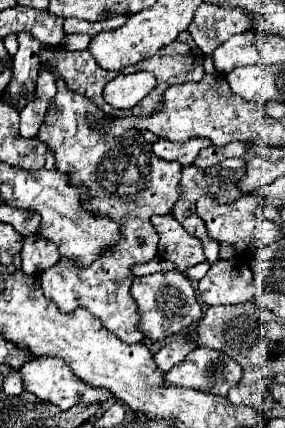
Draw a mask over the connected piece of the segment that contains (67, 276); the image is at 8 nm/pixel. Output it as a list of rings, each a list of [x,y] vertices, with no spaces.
[[[54,74],[54,78],[58,92],[48,106],[36,138],[54,152],[56,170],[64,172],[72,186],[86,188],[82,198],[84,210],[114,220],[120,226],[124,240],[118,240],[112,250],[102,254],[88,268],[60,258],[42,274],[42,290],[62,312],[72,312],[74,308],[84,306],[120,340],[128,344],[142,342],[144,334],[138,328],[138,306],[134,298],[130,298],[130,286],[134,280],[132,268],[150,262],[156,256],[158,234],[154,226],[150,226],[150,216],[170,214],[180,192],[178,182],[182,176],[182,164],[154,156],[152,144],[146,142],[140,130],[128,130],[114,138],[102,128],[86,124],[86,112],[100,112],[98,106],[90,98],[72,92],[60,74]]]

